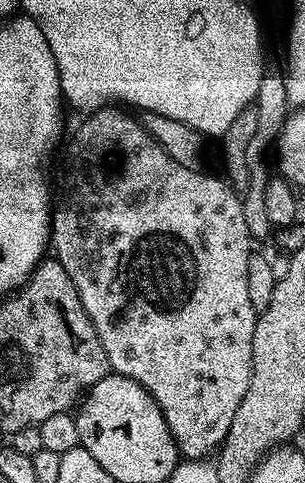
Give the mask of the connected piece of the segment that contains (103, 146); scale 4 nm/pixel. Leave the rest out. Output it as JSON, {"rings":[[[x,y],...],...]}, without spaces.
{"rings":[[[107,107],[89,116],[75,135],[75,144],[71,147],[71,192],[63,208],[60,211],[58,208],[51,220],[50,246],[54,258],[58,259],[65,273],[69,273],[73,285],[77,285],[81,305],[85,305],[85,313],[89,313],[97,329],[97,337],[101,337],[110,370],[137,381],[150,393],[151,399],[157,401],[184,460],[206,460],[211,450],[212,454],[223,446],[229,425],[233,425],[233,417],[237,417],[237,409],[245,397],[245,389],[249,389],[253,369],[253,333],[257,318],[253,301],[249,301],[249,257],[253,254],[253,240],[249,225],[245,225],[240,192],[226,178],[203,173],[194,167],[177,165],[177,161],[165,153],[165,149],[145,130],[138,118]]]}

